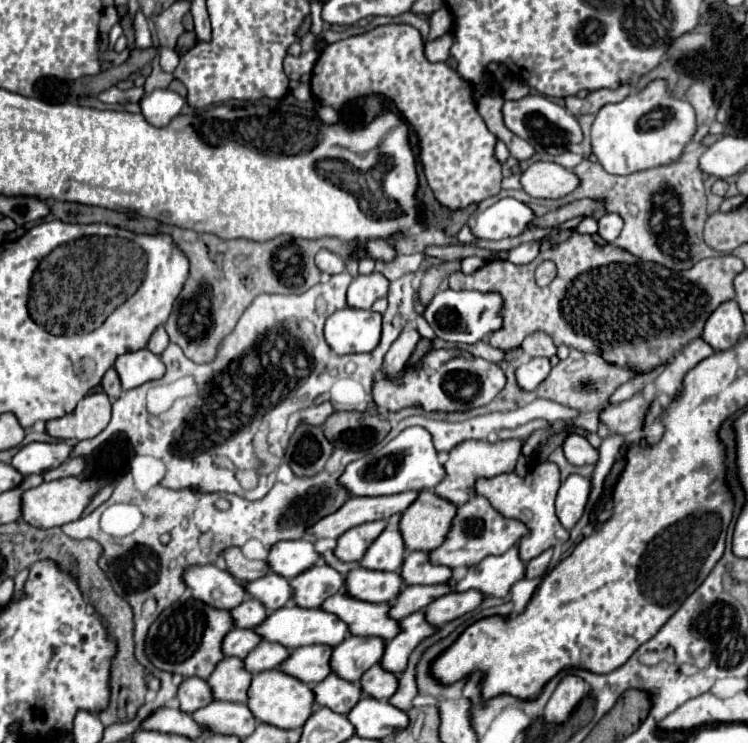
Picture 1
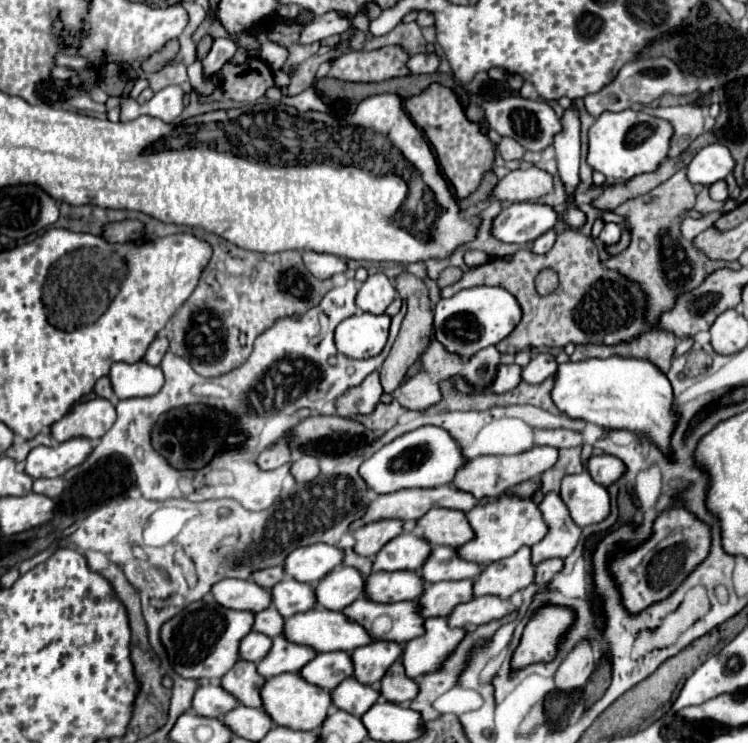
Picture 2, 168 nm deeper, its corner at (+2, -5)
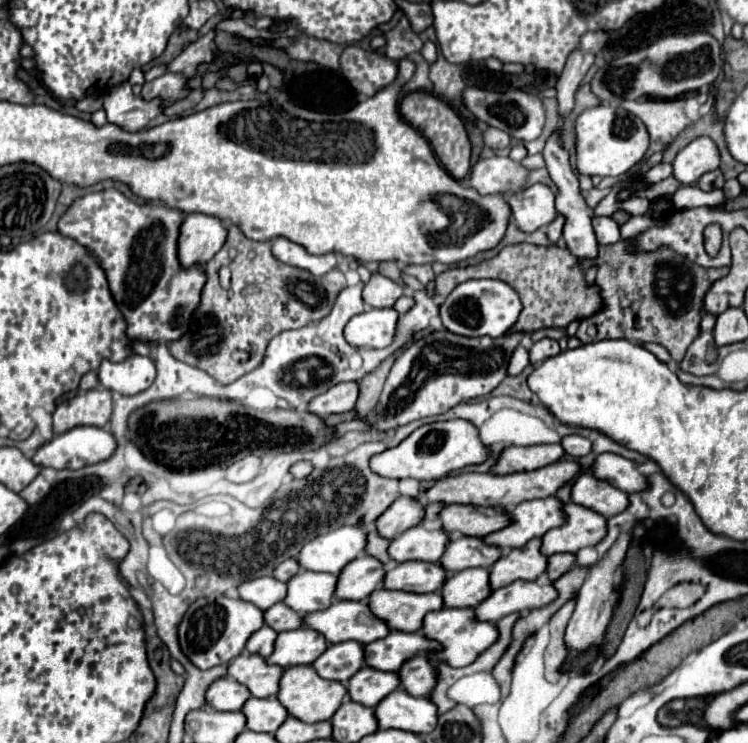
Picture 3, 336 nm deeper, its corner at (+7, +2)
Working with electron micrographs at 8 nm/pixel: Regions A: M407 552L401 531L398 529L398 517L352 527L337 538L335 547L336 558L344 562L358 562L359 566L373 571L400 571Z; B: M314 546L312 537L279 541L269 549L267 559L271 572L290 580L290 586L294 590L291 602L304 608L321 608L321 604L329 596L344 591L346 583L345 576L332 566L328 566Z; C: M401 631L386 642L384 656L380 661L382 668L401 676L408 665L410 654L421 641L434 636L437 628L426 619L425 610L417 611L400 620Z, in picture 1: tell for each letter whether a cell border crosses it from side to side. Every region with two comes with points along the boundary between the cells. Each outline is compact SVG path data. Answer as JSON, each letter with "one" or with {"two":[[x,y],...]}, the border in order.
{"A":{"two":[[387,520],[383,531],[369,545],[358,563]]},"B":{"two":[[322,561],[318,561],[290,580]]},"C":"one"}

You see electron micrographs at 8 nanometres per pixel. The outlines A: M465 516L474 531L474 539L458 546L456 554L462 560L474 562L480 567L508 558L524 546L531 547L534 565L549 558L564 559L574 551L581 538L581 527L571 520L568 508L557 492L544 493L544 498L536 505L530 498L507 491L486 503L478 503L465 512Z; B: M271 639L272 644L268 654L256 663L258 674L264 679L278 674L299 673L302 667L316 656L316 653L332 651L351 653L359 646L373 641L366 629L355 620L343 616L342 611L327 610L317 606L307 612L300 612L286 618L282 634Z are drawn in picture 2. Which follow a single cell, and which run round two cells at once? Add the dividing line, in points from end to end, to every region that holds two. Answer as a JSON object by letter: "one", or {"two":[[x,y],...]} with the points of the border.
{"A":{"two":[[537,504],[538,511],[547,530],[543,538],[531,547]]},"B":{"two":[[280,635],[283,635],[293,643],[311,647],[316,652]]}}

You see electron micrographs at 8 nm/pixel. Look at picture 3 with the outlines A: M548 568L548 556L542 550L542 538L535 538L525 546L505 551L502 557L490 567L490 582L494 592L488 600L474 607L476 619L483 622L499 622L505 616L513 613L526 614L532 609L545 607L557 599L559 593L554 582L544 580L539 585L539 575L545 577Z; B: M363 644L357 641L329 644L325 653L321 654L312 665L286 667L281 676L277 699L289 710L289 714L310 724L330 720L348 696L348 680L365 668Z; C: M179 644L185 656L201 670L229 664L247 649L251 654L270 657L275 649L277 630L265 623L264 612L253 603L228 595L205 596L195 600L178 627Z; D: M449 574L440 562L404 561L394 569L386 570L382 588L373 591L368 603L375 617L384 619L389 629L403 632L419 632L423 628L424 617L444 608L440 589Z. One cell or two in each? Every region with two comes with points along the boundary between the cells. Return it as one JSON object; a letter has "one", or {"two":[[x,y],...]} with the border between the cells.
{"A":{"two":[[538,581],[517,579],[494,590]]},"B":{"two":[[312,665],[321,676],[346,683]]},"C":{"two":[[265,624],[247,640],[246,647]]},"D":{"two":[[382,588],[408,590],[418,593],[439,592]]}}

